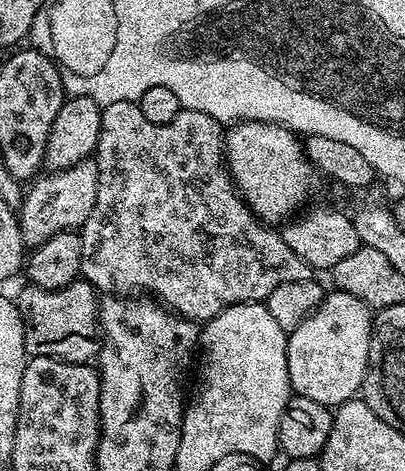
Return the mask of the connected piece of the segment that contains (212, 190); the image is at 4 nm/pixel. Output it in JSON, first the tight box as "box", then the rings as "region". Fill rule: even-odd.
{"box":[80,100,312,322],"region":[[[132,100],[112,102],[102,110],[100,122],[100,138],[96,149],[98,165],[98,193],[96,206],[92,206],[92,214],[88,214],[85,224],[80,229],[82,237],[82,276],[89,284],[102,294],[130,294],[133,288],[147,288],[163,305],[169,306],[180,316],[195,322],[209,322],[213,316],[231,308],[234,304],[253,304],[265,302],[276,290],[276,286],[284,286],[284,282],[300,282],[311,279],[312,269],[284,242],[281,231],[267,226],[246,207],[245,200],[238,195],[233,183],[228,179],[224,167],[224,128],[217,120],[200,110],[183,108],[167,124],[148,122],[144,114],[140,114],[137,103]]]}

